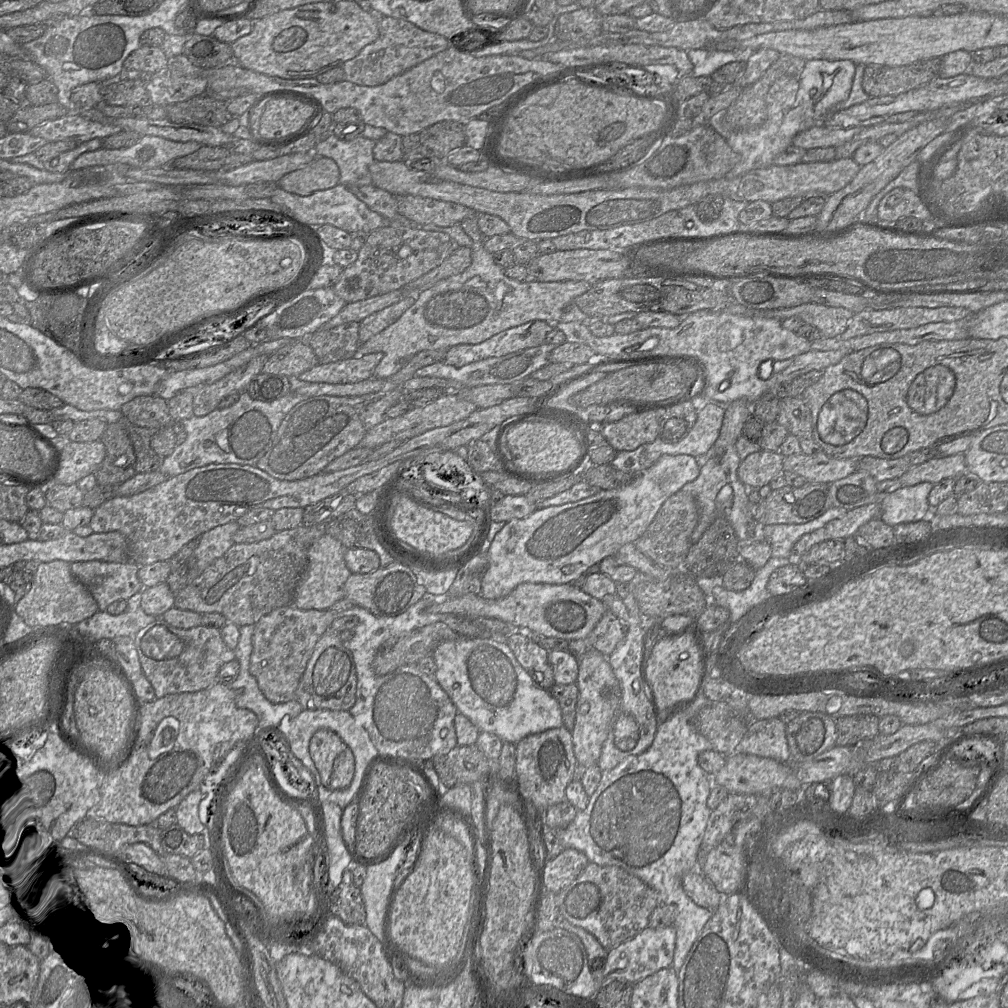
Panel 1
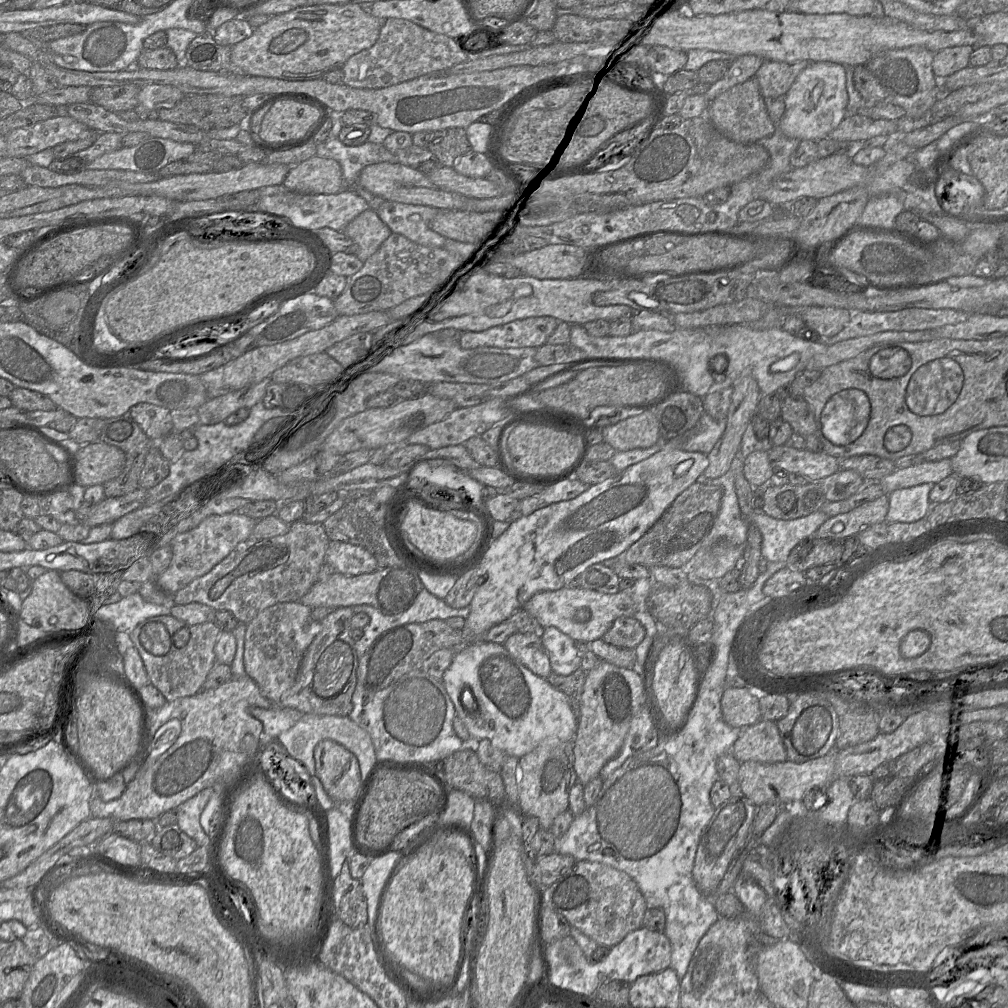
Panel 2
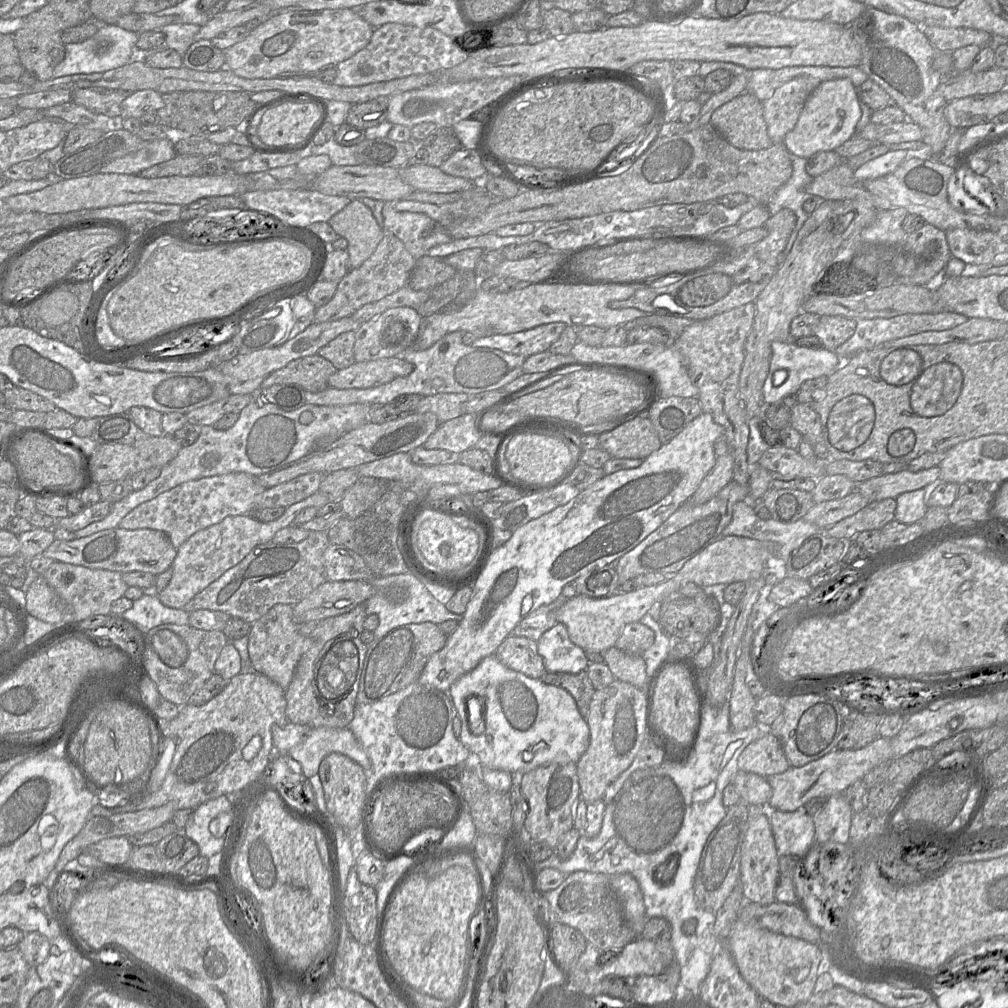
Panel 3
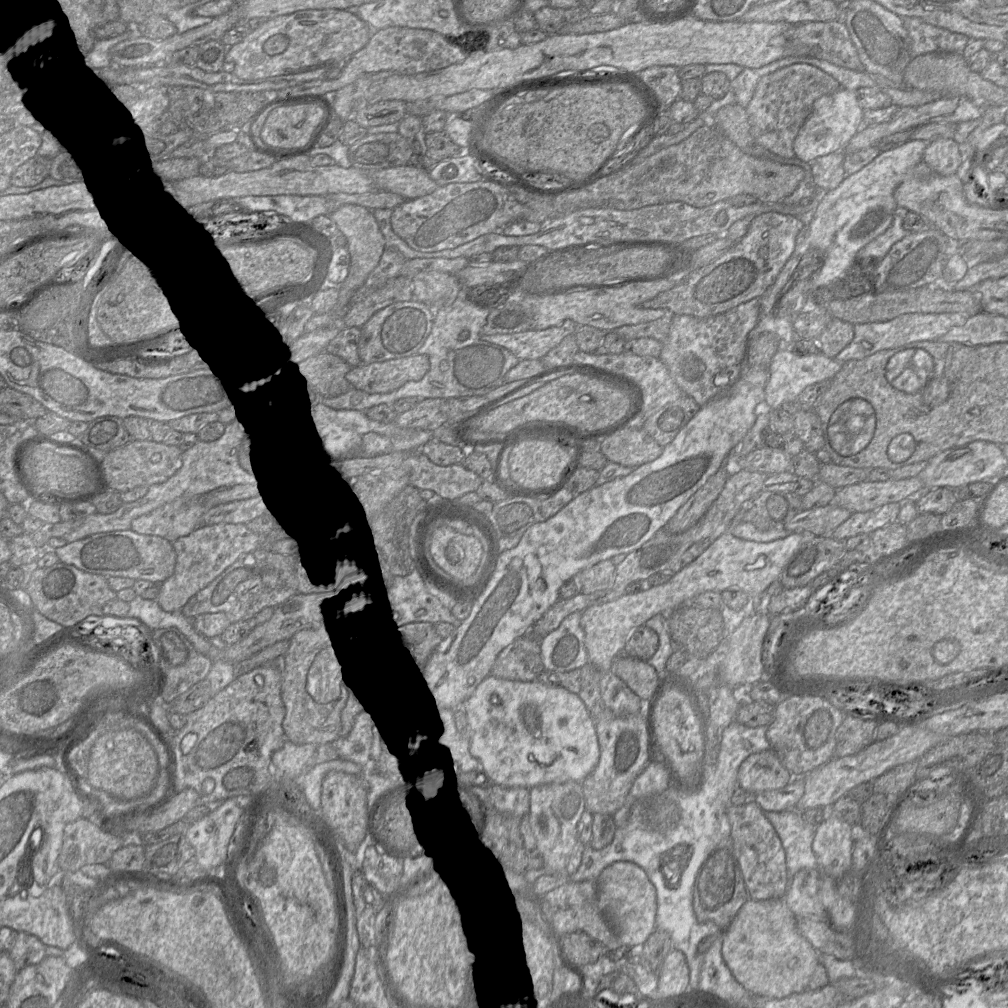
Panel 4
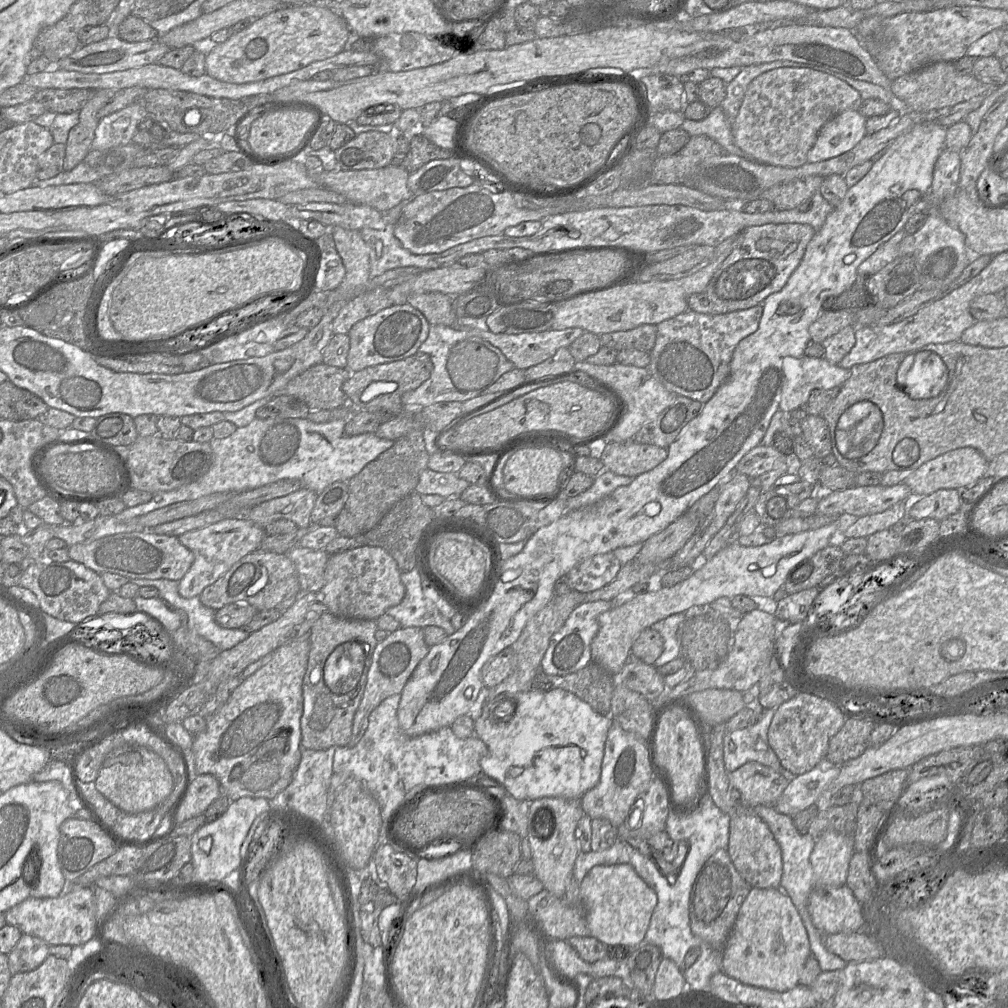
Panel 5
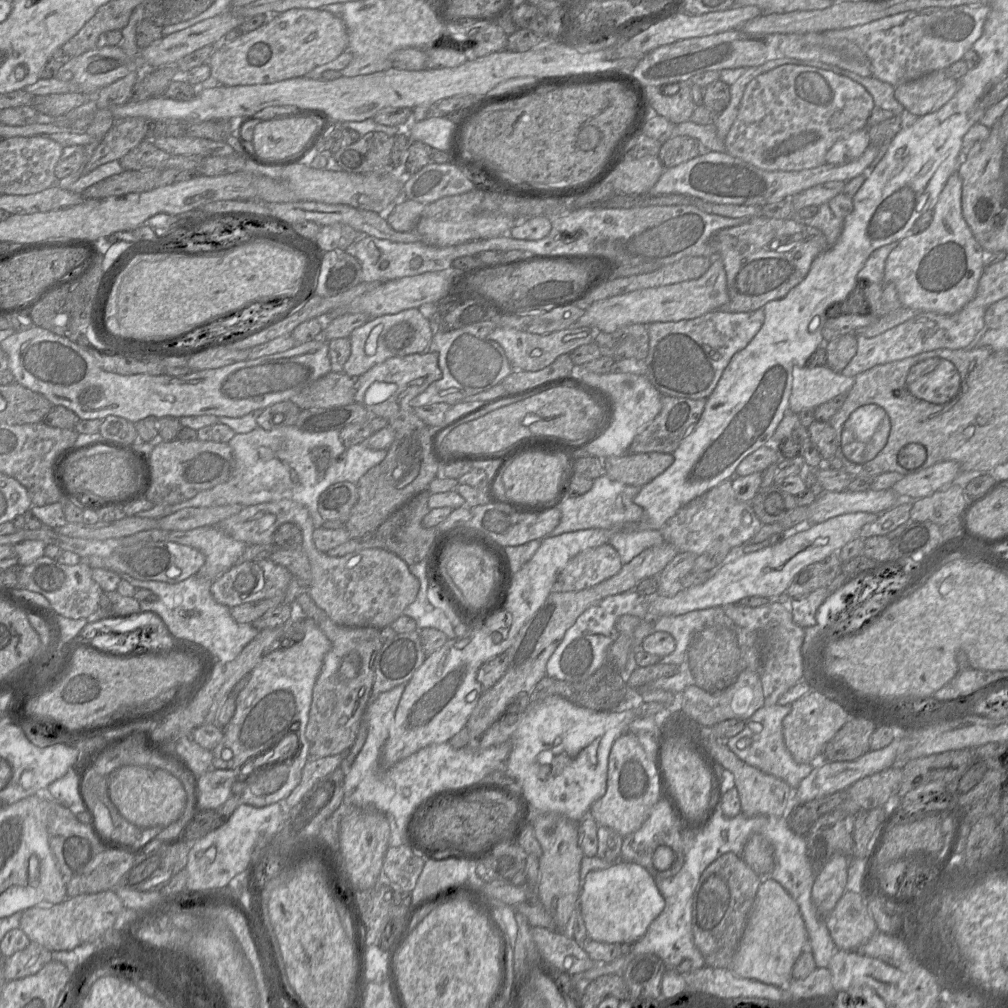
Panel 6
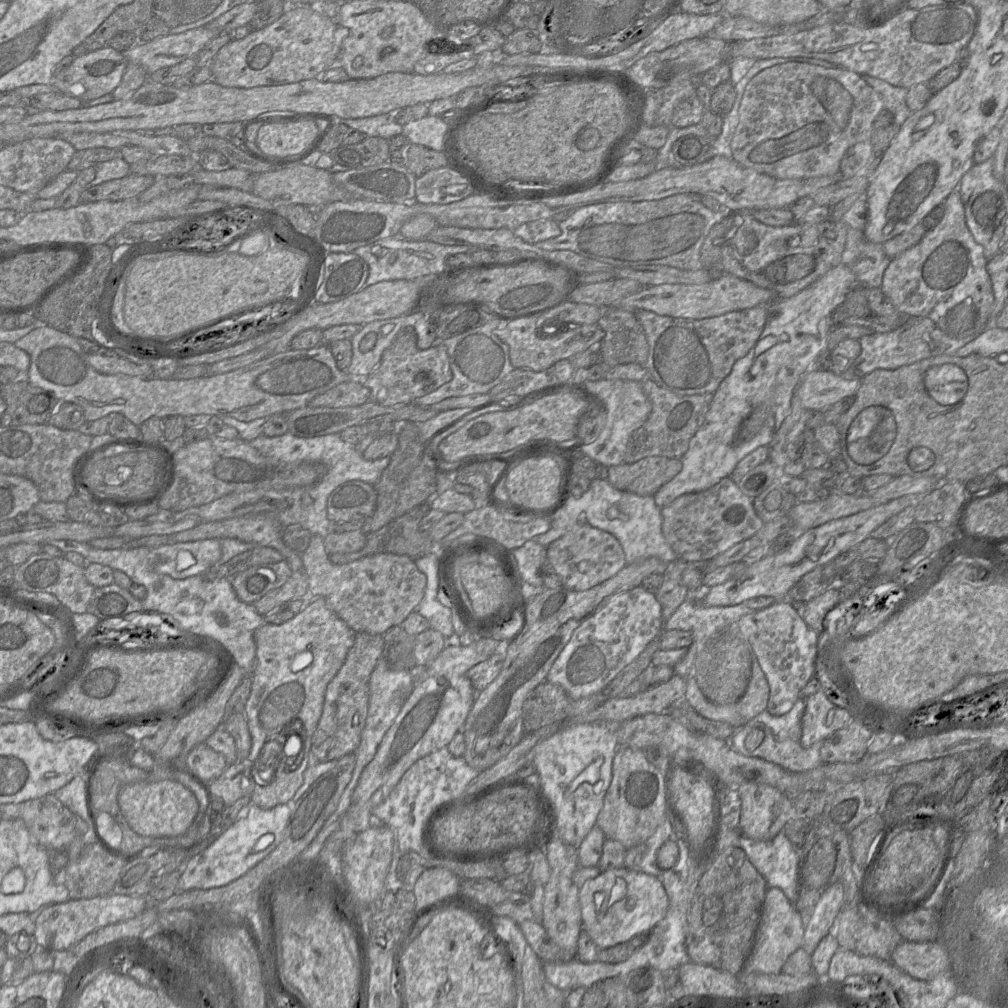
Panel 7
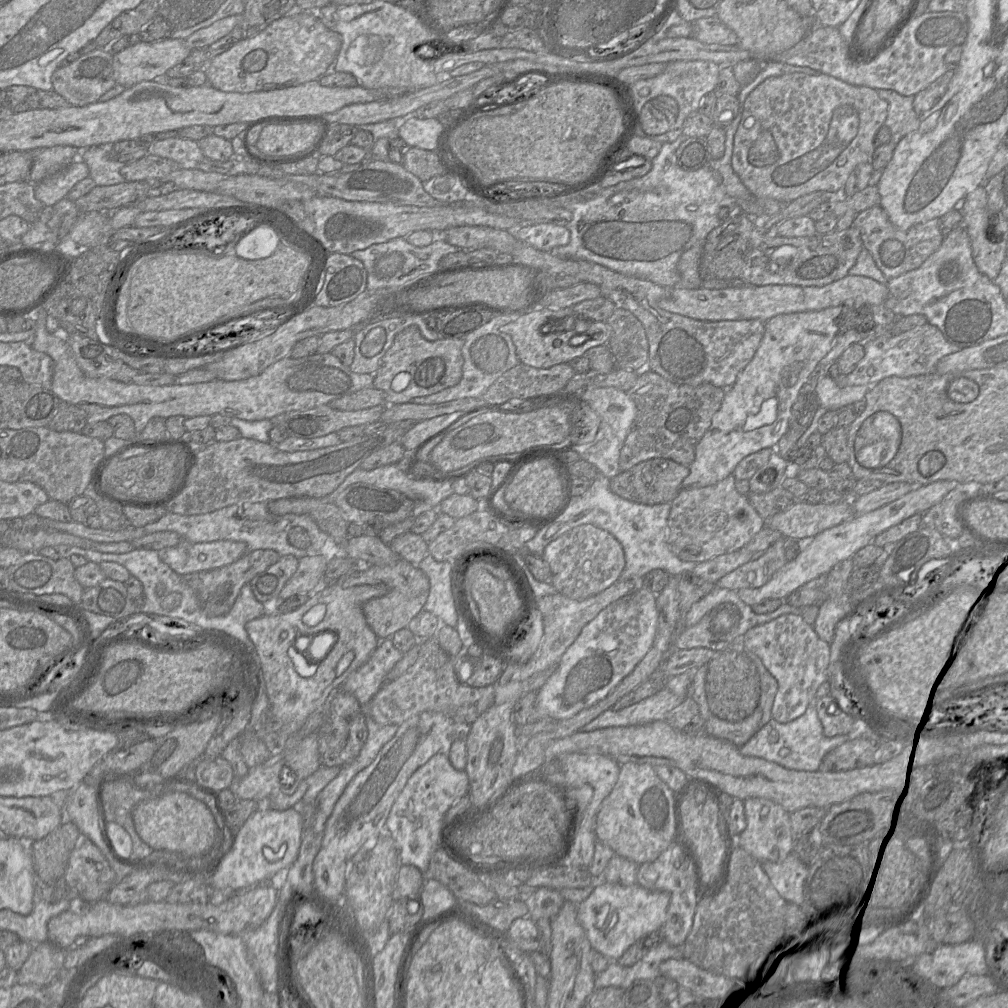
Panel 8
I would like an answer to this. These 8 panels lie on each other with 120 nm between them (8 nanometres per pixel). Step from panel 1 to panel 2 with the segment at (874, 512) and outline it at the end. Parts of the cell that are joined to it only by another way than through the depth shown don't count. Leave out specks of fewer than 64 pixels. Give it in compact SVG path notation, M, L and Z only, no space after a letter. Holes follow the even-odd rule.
M882 495L847 513L829 517L813 535L816 538L845 540L856 536L865 527L885 522L888 508L888 495Z

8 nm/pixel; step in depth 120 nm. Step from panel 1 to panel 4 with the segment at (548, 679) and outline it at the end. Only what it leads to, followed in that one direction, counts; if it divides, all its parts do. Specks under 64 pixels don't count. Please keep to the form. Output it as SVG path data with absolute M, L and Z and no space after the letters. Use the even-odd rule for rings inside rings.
M528 634L517 638L499 653L490 675L505 680L532 682L543 670L539 639Z

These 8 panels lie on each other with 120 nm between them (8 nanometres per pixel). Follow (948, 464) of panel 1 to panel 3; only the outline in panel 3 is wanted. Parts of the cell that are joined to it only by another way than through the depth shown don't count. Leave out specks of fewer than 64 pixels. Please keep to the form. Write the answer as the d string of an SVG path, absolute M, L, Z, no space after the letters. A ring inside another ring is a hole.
M934 466L920 471L902 470L892 474L881 474L856 485L856 491L869 502L886 498L896 499L904 492L925 488L940 480L940 468Z

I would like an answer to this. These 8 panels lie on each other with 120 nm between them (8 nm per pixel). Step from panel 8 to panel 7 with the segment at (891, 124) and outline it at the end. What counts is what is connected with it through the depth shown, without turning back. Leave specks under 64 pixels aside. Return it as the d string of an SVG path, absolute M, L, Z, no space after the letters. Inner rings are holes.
M868 75L861 76L872 89L881 95L883 109L890 111L893 115L894 123L901 126L911 113L906 104L908 88L896 87Z

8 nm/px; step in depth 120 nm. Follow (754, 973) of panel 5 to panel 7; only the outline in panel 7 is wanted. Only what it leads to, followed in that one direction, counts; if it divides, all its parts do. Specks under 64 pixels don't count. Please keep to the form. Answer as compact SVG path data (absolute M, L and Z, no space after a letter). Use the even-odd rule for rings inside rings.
M768 887L762 904L758 928L755 933L753 947L746 958L743 972L762 974L778 974L788 957L802 947L806 919L795 905L777 887Z

